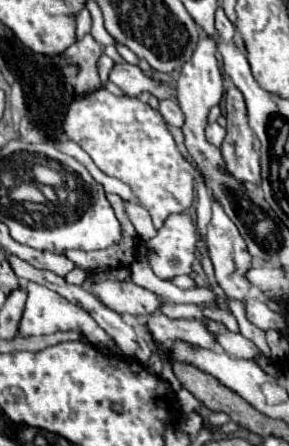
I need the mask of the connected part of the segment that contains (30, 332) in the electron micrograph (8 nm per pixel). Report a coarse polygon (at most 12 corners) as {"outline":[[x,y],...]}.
{"outline":[[28,284],[22,336],[78,330],[92,344],[110,336],[84,312],[42,284]]}

